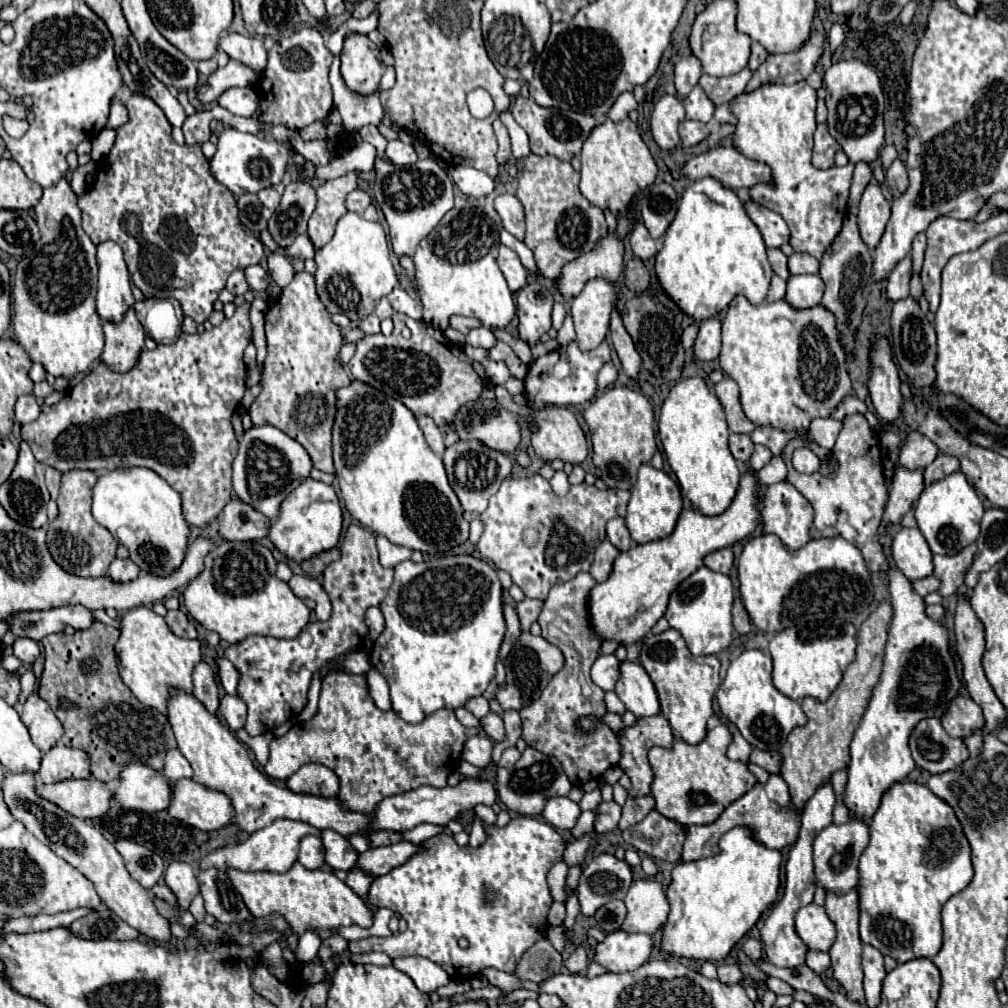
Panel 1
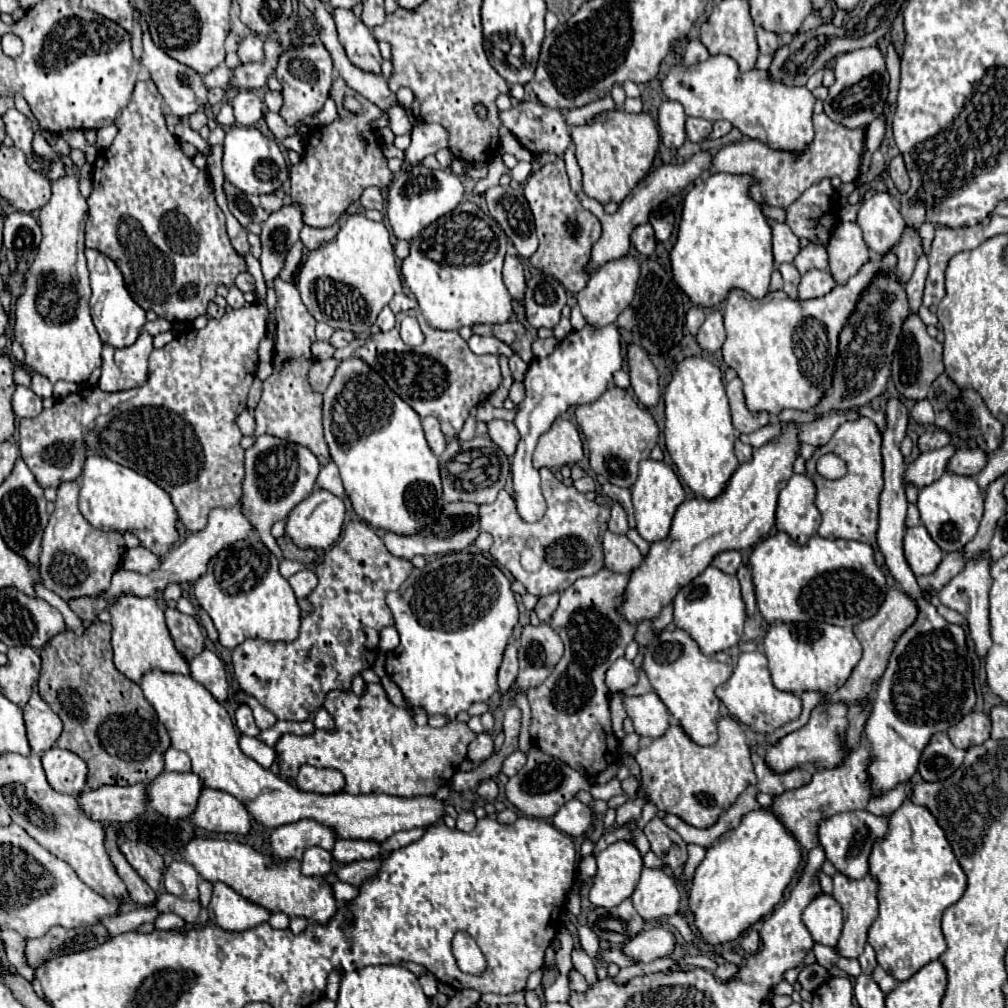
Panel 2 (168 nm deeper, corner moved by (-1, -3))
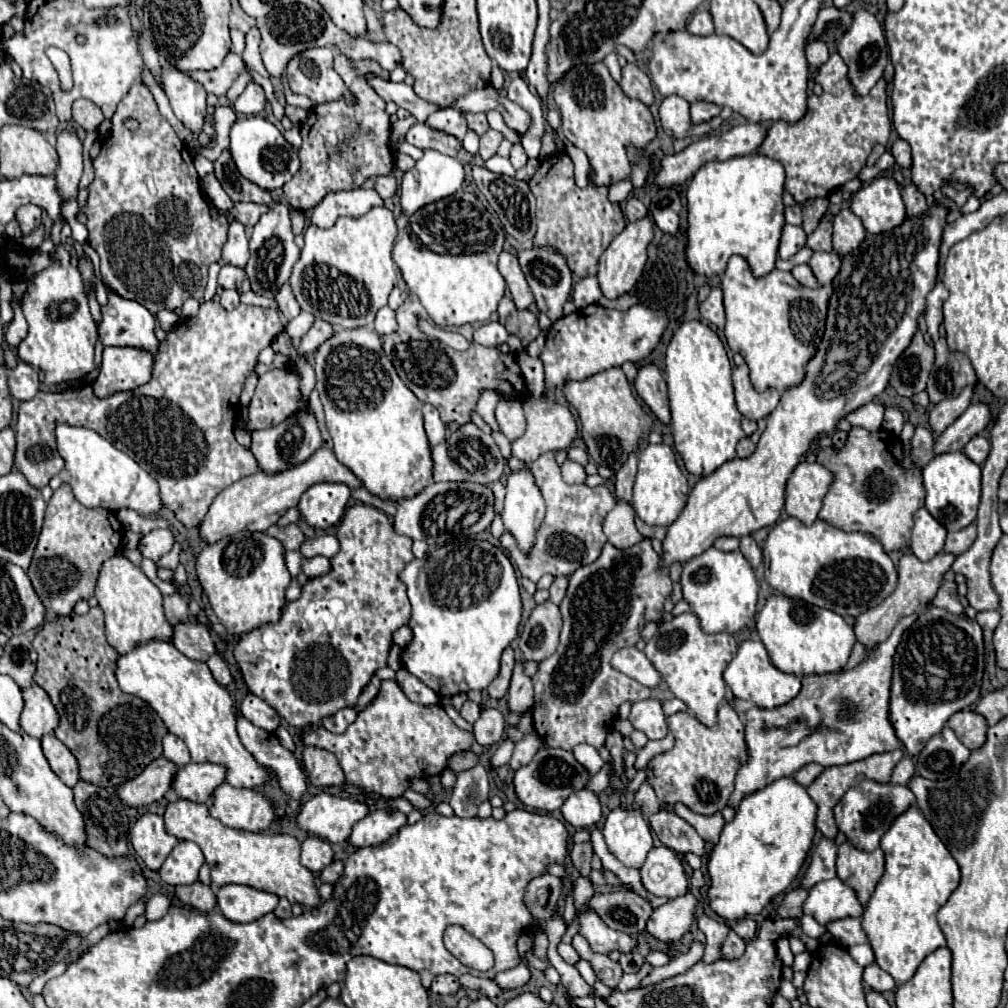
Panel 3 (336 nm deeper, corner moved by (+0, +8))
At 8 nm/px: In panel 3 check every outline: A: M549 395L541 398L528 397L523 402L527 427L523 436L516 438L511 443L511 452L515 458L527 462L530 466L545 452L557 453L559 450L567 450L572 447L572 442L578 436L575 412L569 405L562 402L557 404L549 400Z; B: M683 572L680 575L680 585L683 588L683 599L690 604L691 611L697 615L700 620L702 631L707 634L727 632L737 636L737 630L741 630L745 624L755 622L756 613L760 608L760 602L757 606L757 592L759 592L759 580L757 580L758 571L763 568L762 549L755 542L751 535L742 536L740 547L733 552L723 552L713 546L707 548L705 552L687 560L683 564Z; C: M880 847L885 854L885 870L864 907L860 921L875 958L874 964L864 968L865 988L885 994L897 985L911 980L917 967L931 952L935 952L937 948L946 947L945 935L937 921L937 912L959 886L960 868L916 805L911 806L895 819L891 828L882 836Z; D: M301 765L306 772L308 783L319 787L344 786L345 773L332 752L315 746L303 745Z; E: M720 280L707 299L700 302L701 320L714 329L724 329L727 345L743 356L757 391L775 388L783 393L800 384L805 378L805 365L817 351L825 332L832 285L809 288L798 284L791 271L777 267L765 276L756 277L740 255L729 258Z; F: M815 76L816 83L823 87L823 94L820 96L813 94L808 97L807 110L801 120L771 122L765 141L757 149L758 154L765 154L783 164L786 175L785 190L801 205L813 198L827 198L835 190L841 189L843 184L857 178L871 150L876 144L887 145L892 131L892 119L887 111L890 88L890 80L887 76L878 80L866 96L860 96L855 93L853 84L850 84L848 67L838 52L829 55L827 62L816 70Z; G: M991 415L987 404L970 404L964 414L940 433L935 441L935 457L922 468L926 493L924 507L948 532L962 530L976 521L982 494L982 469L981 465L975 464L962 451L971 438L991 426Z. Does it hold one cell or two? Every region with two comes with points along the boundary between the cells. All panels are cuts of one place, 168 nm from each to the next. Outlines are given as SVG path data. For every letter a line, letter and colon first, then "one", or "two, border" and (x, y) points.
A: one
B: two, border (738, 548), (748, 562), (758, 570)
C: two, border (874, 963), (884, 969), (897, 984)
D: one
E: two, border (718, 285), (722, 292), (723, 308), (725, 310), (724, 328)
F: one
G: two, border (962, 450), (944, 451), (935, 455)

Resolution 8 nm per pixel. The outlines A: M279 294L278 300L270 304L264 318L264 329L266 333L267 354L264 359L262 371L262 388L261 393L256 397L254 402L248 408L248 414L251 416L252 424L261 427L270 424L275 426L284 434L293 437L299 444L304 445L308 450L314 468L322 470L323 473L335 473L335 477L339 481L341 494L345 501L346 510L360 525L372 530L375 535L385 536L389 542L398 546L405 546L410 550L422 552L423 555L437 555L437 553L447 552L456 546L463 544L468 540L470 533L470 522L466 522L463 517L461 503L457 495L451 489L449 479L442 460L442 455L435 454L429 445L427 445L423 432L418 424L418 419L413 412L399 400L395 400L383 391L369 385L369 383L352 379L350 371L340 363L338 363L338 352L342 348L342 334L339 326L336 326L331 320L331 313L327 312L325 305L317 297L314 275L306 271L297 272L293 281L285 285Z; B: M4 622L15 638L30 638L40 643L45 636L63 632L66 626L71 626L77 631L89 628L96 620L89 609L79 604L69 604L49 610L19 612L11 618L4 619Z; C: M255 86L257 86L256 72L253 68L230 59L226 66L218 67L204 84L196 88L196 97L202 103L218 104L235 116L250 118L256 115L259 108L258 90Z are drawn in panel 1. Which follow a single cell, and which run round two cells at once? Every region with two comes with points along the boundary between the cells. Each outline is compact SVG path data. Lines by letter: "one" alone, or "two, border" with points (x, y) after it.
A: two, border (351, 378), (335, 393), (331, 427), (335, 472)
B: one
C: two, border (254, 87), (230, 87), (215, 101), (216, 103)

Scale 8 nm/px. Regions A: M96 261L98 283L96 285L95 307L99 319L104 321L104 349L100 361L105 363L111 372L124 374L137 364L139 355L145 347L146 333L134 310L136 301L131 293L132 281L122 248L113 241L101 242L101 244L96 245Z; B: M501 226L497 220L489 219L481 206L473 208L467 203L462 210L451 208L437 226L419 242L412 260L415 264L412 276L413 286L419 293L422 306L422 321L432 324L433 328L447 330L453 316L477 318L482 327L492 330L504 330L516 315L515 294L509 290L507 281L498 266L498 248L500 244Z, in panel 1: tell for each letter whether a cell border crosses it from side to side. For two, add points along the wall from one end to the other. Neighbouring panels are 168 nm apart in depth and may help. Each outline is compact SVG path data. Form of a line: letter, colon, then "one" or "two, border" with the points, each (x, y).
A: two, border (133, 309), (131, 308), (119, 323), (104, 323)
B: one

